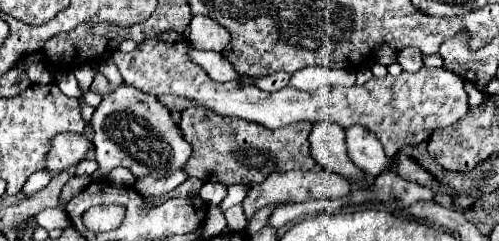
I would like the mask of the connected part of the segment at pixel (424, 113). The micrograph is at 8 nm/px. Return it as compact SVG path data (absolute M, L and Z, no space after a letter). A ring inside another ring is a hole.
M165 31L153 39L145 39L137 45L135 51L131 53L123 53L115 51L112 60L117 65L124 83L133 85L145 93L151 95L181 95L181 97L189 97L193 101L197 101L199 105L205 105L209 109L213 109L219 115L229 115L229 117L239 117L245 121L255 121L263 127L269 129L279 129L297 121L333 121L339 123L341 127L349 127L349 125L363 125L369 131L373 131L379 141L385 147L385 155L393 157L397 153L401 153L405 147L415 147L423 141L427 141L431 137L431 133L439 127L451 127L455 125L467 111L469 111L469 103L467 103L467 93L465 93L465 81L459 79L459 75L451 75L451 71L445 71L441 67L421 67L415 73L407 73L401 71L401 75L393 77L393 75L385 75L383 79L373 77L371 81L367 81L365 85L353 85L353 87L321 87L317 91L297 91L293 87L283 87L275 93L265 93L253 85L241 85L237 81L229 81L229 83L217 83L213 81L203 67L199 67L191 57L189 57L189 41L185 35L179 35L175 31Z

